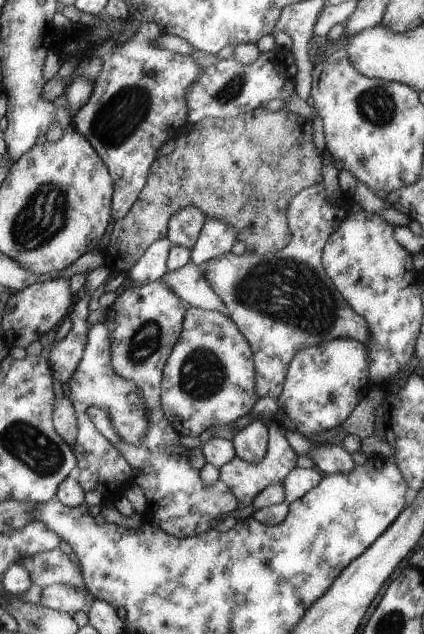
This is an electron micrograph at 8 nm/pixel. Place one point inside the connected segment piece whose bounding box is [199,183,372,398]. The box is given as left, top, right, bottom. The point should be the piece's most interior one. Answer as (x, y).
(283, 302)

